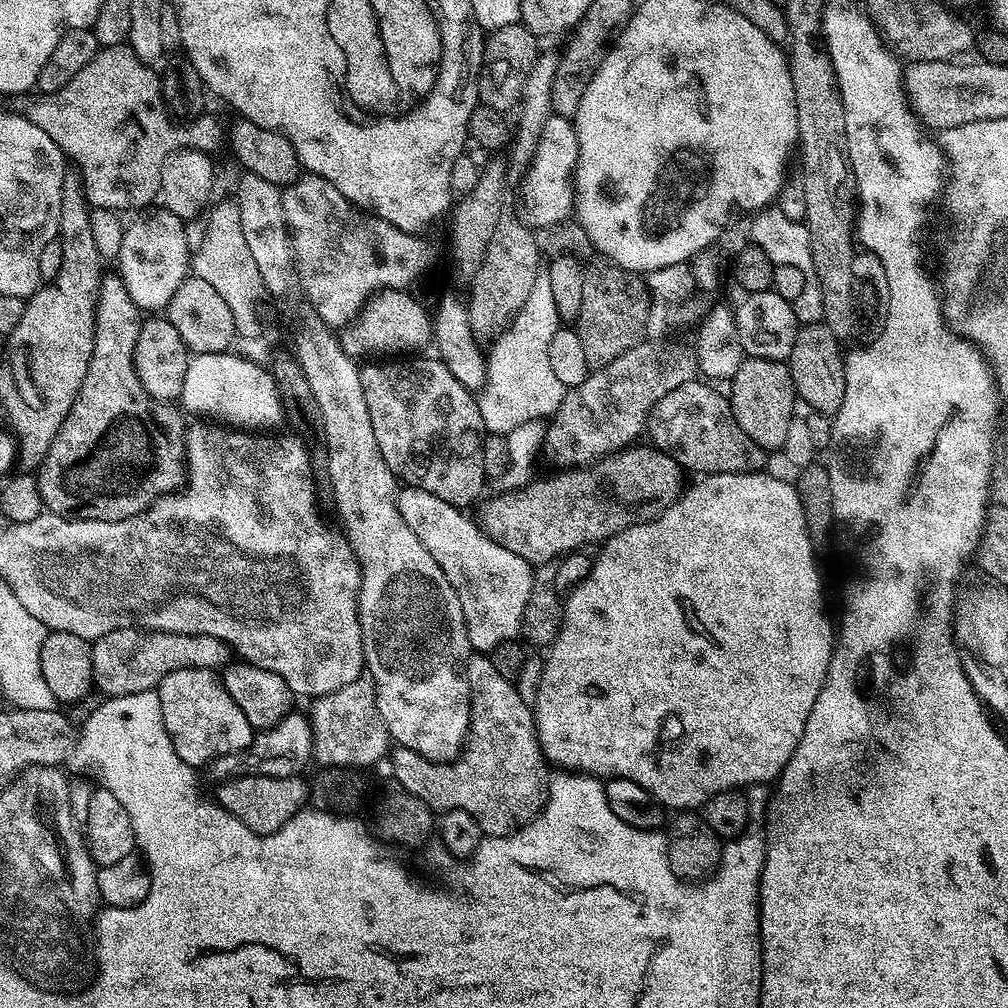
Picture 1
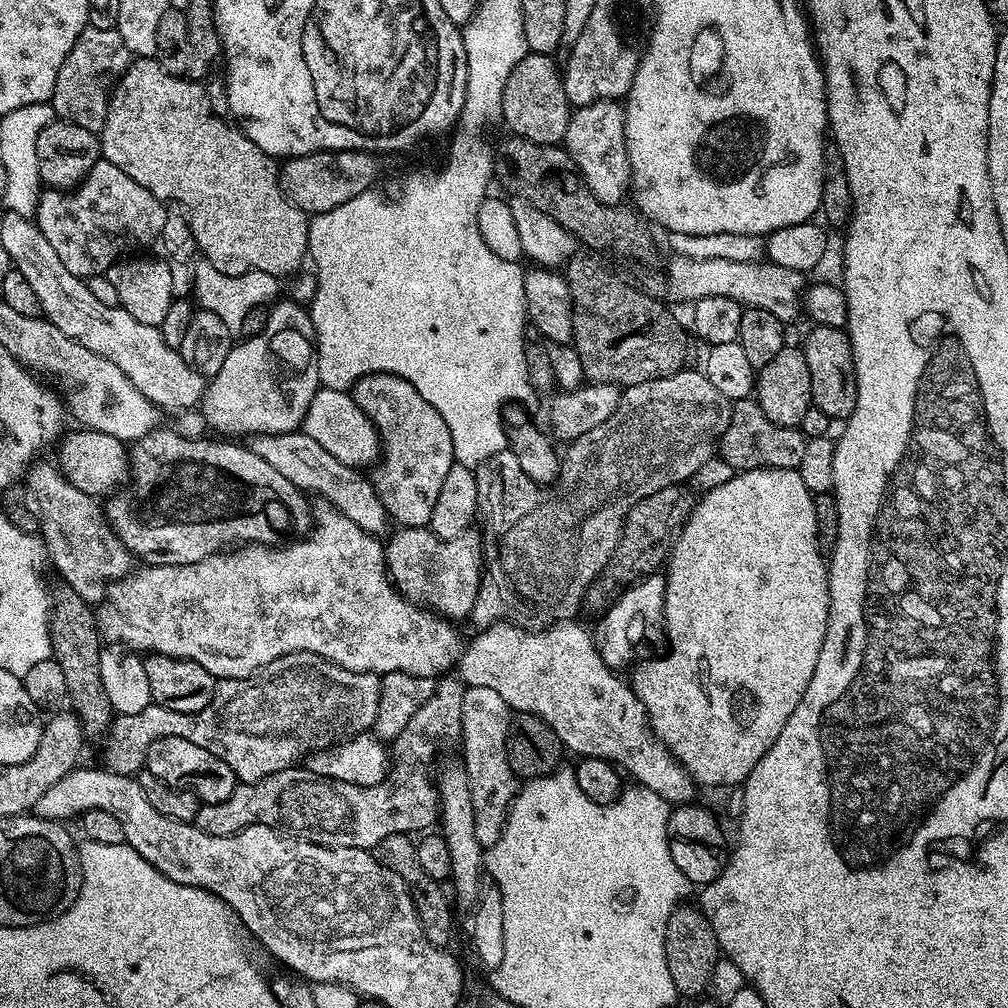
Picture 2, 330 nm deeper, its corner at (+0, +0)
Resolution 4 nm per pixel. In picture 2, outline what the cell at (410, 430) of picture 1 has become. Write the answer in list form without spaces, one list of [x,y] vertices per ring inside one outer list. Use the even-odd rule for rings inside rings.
[[[385,372],[363,376],[357,384],[352,385],[350,395],[357,406],[371,418],[372,425],[380,435],[380,459],[371,469],[370,479],[376,487],[382,506],[395,523],[397,520],[400,528],[428,526],[434,504],[438,502],[442,482],[456,458],[454,442],[450,438],[450,426],[446,426],[442,414],[438,414],[438,410],[434,410],[434,406],[430,406],[430,402],[426,402],[426,398],[422,398],[422,394],[418,394],[418,390],[414,390],[414,386],[401,376]]]

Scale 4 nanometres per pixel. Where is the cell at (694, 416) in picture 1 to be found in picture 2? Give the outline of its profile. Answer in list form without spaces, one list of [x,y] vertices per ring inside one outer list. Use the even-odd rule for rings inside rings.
[[[755,399],[732,401],[730,426],[726,426],[722,434],[718,456],[736,472],[749,472],[755,468],[799,469],[805,450],[806,437],[799,428],[778,426],[778,422],[770,422],[770,418],[766,418],[766,414],[762,414],[762,410],[756,405]]]

